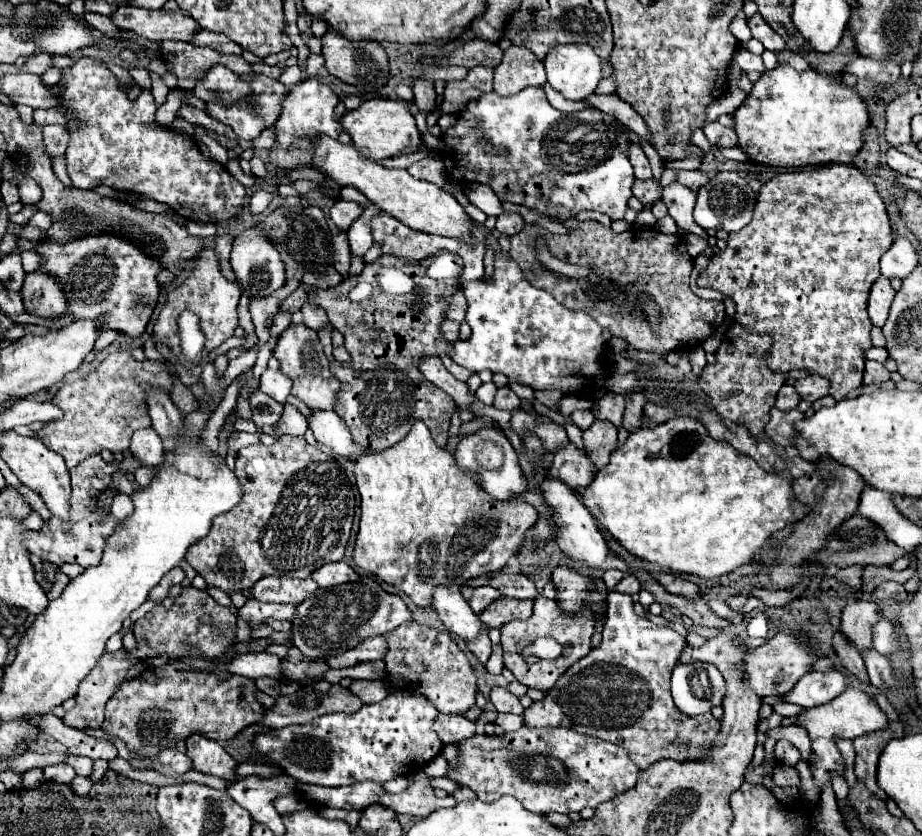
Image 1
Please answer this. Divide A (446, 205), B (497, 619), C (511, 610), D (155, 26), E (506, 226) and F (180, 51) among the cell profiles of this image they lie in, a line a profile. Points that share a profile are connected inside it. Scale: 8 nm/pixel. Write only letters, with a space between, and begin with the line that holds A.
A
B C
D
E
F

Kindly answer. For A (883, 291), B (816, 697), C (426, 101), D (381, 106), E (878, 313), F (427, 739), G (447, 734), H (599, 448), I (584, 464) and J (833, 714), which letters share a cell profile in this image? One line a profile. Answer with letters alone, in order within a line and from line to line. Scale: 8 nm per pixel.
A E
B
C
D
F
G
H
I
J

